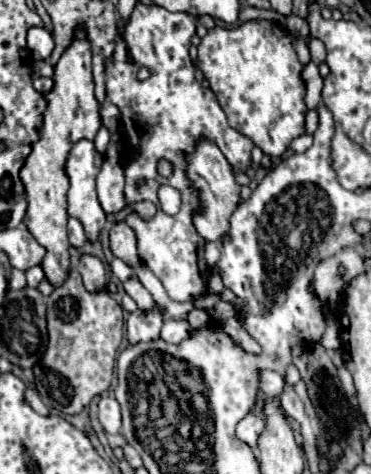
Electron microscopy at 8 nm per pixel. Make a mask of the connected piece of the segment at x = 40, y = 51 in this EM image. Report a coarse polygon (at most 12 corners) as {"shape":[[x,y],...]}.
{"shape":[[31,28],[27,46],[35,60],[47,60],[55,48],[51,32]]}

